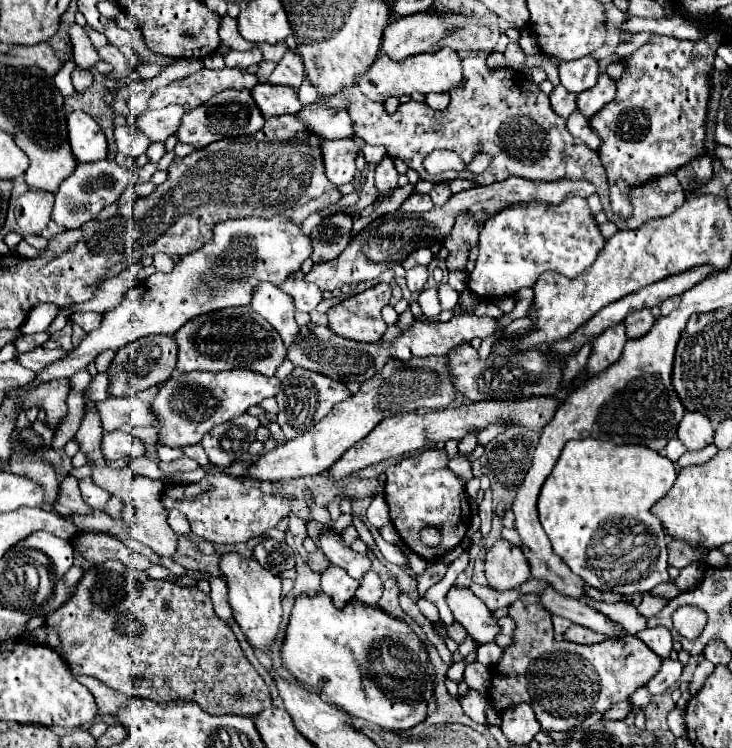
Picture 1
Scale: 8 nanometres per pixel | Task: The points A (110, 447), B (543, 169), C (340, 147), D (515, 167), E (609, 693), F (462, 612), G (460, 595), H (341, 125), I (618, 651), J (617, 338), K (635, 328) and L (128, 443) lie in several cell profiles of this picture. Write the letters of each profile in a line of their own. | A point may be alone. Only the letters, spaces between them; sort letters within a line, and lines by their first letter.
A L
B D
C
E I
F G
H
J
K

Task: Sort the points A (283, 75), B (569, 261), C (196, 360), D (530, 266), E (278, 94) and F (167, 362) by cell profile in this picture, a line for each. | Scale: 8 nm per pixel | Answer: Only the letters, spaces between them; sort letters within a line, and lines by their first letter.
A
B D
C
E
F

